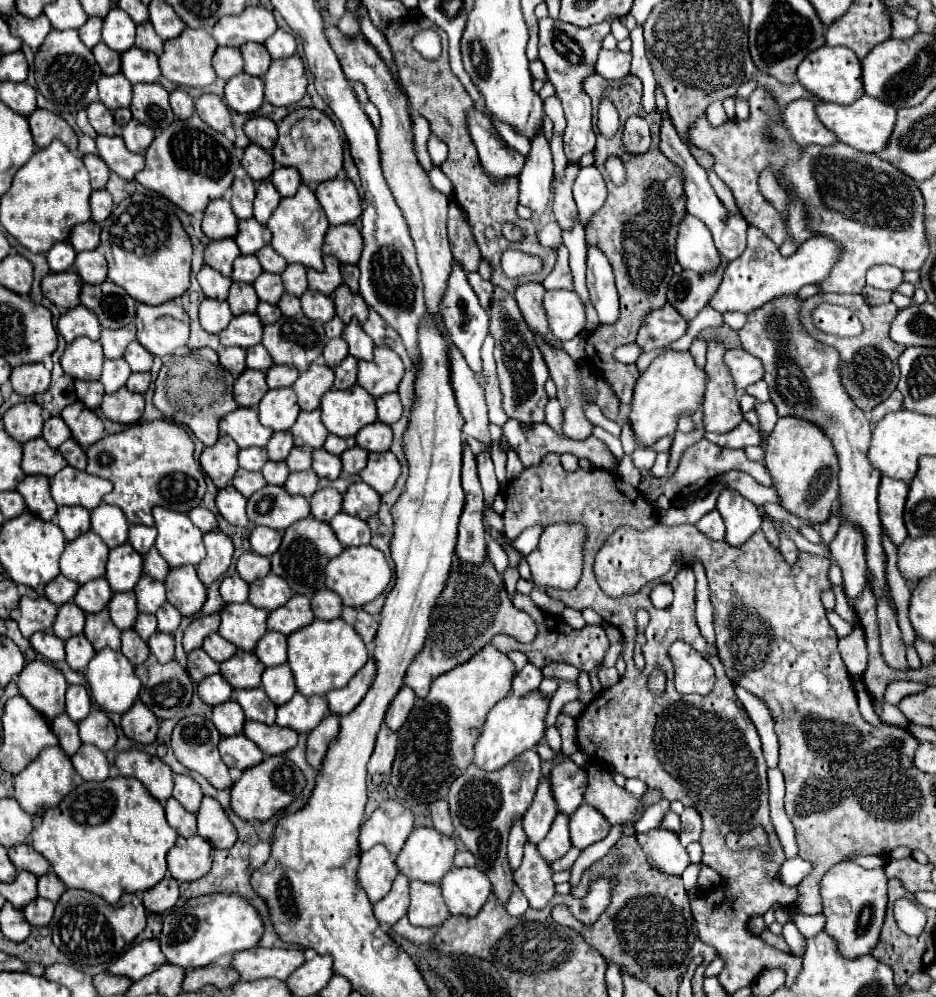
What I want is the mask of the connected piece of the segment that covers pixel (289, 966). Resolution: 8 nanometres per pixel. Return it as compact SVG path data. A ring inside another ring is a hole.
M252 947L244 953L236 953L232 959L232 967L240 973L242 981L256 981L266 977L286 981L290 973L304 965L304 961L306 957L302 949Z

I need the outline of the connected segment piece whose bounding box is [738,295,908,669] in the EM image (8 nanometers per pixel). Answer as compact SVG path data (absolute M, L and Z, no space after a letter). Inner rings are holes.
M776 297L768 305L762 305L756 313L748 313L744 327L738 331L744 349L756 355L764 365L764 381L770 389L770 399L778 409L778 417L800 417L806 421L814 421L828 433L834 443L840 461L840 513L842 519L854 521L862 527L866 535L866 559L868 569L872 573L872 587L878 597L878 623L880 623L880 641L882 653L888 665L896 669L908 669L904 641L894 617L894 611L886 603L884 595L888 593L886 583L886 557L882 551L882 527L878 517L878 487L880 473L872 469L868 461L868 445L872 437L872 427L862 409L848 397L842 381L840 381L840 353L828 347L826 343L816 341L808 335L804 325L800 325L800 305L804 299L794 297Z

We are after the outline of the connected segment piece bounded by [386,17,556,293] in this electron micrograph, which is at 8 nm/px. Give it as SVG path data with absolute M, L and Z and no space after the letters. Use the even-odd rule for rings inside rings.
M420 17L414 21L406 21L406 19L398 19L392 21L388 31L386 31L386 39L392 47L396 65L398 65L398 73L400 73L400 83L404 85L404 91L410 97L412 107L426 117L426 121L430 123L430 131L436 133L438 137L448 147L448 155L446 161L440 165L440 169L450 177L452 185L454 185L454 199L456 203L466 211L468 221L474 229L474 237L476 243L482 251L482 257L490 259L494 265L494 275L492 275L492 283L500 285L502 289L508 289L510 293L516 291L516 285L524 285L528 281L540 281L542 279L516 279L516 281L508 281L500 269L500 255L504 249L516 247L520 251L526 253L534 253L540 255L544 259L544 277L554 269L556 265L556 251L542 247L538 243L538 235L536 235L536 227L534 221L526 221L520 219L516 213L516 205L518 205L518 179L516 177L508 177L508 181L500 181L500 185L496 185L496 181L492 181L492 177L488 177L488 173L484 173L480 169L480 159L476 153L476 147L470 139L470 135L464 129L464 115L466 111L472 107L472 99L468 95L468 91L464 89L464 85L460 85L460 81L456 81L450 65L448 65L448 41L446 41L446 33L436 27L430 19ZM424 29L434 29L440 37L442 37L442 55L436 61L428 61L424 59L414 47L412 47L412 39L416 33L424 31ZM504 221L514 221L518 227L522 227L526 231L526 239L520 243L510 243L506 239L502 239L500 235L500 227L504 225Z

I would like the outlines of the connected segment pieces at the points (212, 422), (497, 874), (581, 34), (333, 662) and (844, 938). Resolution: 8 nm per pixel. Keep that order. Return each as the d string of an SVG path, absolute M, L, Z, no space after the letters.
M210 347L188 351L186 355L164 357L164 365L156 379L154 405L164 413L166 419L188 427L206 447L218 441L218 421L238 409L232 397L234 377L228 373L220 361L216 351Z
M528 749L528 753L520 753L516 761L510 761L504 765L504 769L496 773L480 771L476 765L470 765L450 787L448 793L448 805L454 821L454 835L460 835L462 843L468 847L468 851L476 857L476 867L486 873L486 877L492 881L496 897L506 903L510 891L512 891L512 869L508 867L506 859L506 841L512 825L524 817L528 811L536 785L540 779L540 757L534 749Z
M544 17L540 19L540 61L546 67L548 81L556 87L556 95L562 101L566 115L566 131L564 131L564 151L568 161L578 161L584 153L594 149L596 133L592 129L592 107L590 97L582 89L582 81L594 73L594 63L598 51L602 49L602 39L610 33L610 21L600 25L580 29L576 25L568 25L566 21Z
M314 619L312 625L298 629L288 637L288 665L294 673L296 687L302 695L326 695L332 689L346 687L356 671L370 659L362 637L346 621L320 621Z
M842 861L834 865L820 881L822 915L826 917L824 931L836 941L840 955L862 957L870 955L876 947L886 913L886 883L888 877L884 869L868 871L852 861Z

